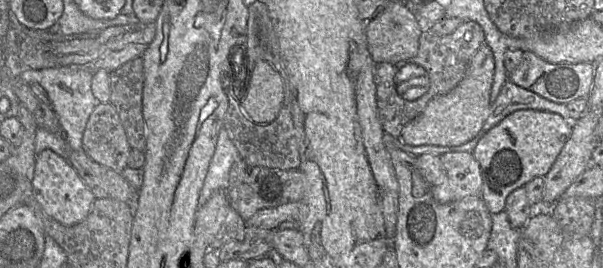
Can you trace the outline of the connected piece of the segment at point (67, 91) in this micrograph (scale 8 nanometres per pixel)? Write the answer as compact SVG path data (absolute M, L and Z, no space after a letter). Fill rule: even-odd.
M79 65L57 66L43 69L28 69L20 74L26 84L39 83L48 94L52 110L58 117L63 130L63 137L38 127L35 135L35 152L40 154L45 149L51 149L61 157L68 159L71 151L83 150L82 139L90 115L100 102L91 90L92 75L89 70Z

